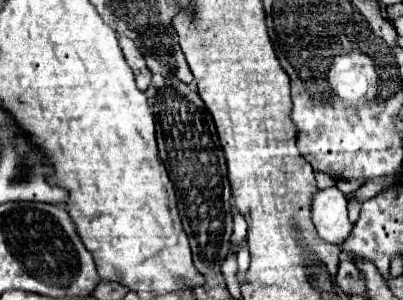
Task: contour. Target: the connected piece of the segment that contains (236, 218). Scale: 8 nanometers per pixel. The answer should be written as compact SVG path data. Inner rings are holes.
M233 210L233 240L237 242L237 240L245 238L245 234L247 234L247 220L241 212Z

